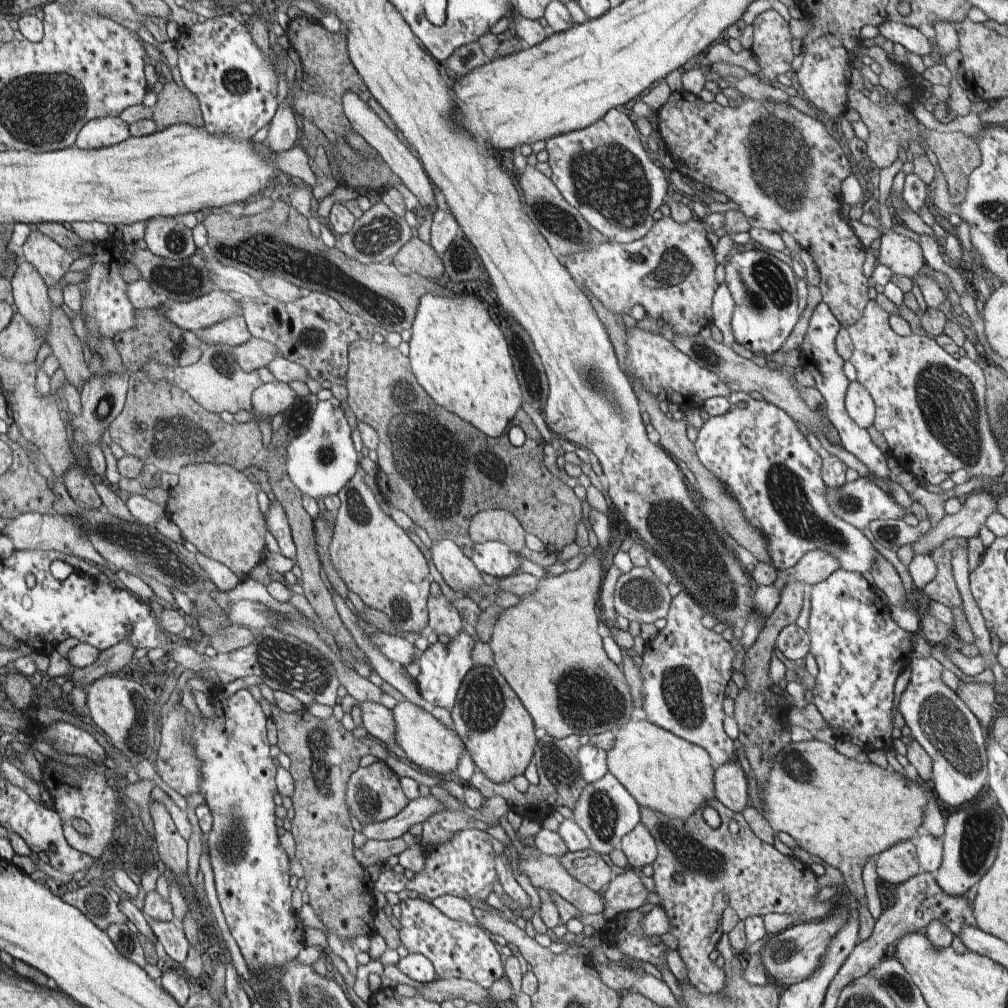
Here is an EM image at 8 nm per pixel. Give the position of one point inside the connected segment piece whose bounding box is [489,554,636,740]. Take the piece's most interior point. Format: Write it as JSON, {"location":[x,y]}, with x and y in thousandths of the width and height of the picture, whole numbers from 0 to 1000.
{"location":[544,643]}

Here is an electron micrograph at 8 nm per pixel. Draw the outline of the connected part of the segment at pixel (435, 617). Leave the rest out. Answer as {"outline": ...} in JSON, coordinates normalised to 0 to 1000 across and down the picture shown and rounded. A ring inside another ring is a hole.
{"outline":[[[441,590],[427,591],[425,593],[427,626],[437,629],[443,629],[447,635],[458,627],[458,616],[455,606],[448,600],[447,594]]]}

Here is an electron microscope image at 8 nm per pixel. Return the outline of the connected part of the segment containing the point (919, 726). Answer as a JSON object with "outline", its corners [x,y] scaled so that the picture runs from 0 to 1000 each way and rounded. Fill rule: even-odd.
{"outline":[[[926,652],[905,653],[903,662],[903,676],[894,688],[891,705],[898,714],[900,731],[907,733],[924,752],[926,756],[927,788],[932,796],[937,796],[944,802],[956,800],[960,794],[966,794],[979,776],[979,732],[966,707],[958,697],[937,676],[935,668],[937,661]]]}

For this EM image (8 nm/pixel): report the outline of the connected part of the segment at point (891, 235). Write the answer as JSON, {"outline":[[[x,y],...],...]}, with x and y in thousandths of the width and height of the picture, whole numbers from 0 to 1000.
{"outline":[[[883,228],[874,234],[873,240],[873,254],[870,260],[881,264],[886,272],[901,274],[905,277],[917,264],[915,246],[909,238]]]}

